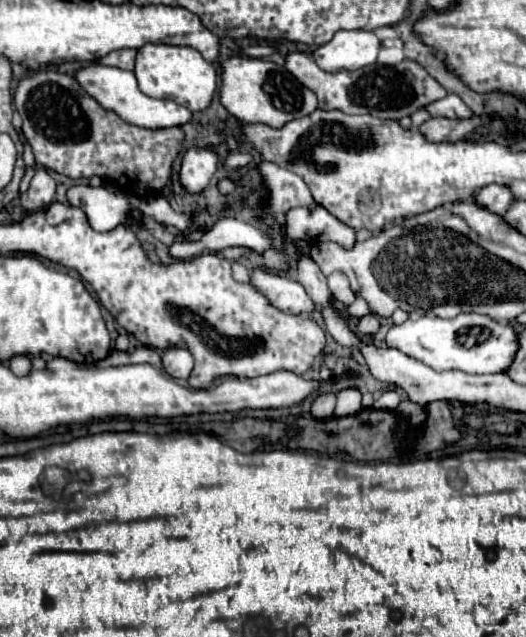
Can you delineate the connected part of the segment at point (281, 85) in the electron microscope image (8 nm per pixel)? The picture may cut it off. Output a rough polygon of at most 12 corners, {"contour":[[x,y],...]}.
{"contour":[[234,55],[220,103],[244,123],[282,127],[318,107],[286,67]]}

